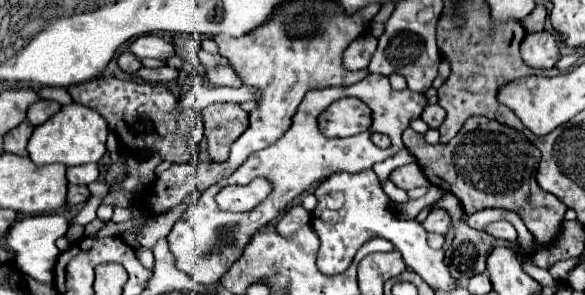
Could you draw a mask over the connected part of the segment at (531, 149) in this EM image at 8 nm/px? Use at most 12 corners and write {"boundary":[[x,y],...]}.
{"boundary":[[473,116],[447,144],[411,128],[403,144],[467,214],[517,210],[537,244],[567,206],[541,190],[541,152]]}

